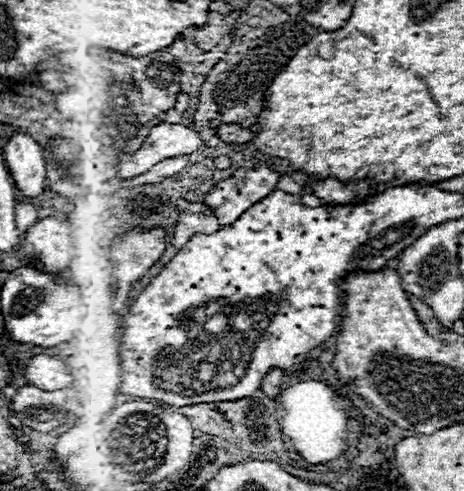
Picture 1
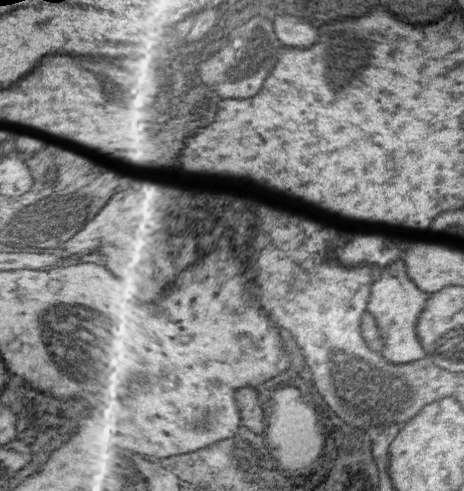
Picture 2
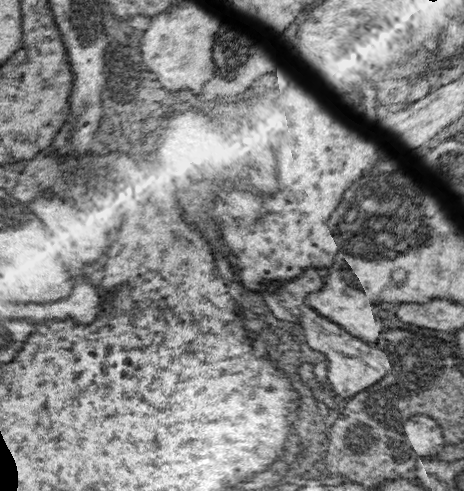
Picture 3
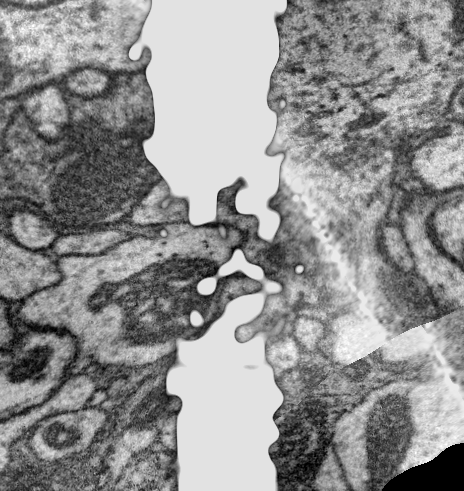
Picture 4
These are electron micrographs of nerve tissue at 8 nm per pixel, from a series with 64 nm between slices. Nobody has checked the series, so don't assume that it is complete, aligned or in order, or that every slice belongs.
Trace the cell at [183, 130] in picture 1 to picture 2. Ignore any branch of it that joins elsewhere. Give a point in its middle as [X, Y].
[107, 231]

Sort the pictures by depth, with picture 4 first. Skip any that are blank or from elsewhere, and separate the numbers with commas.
4, 3, 2, 1

